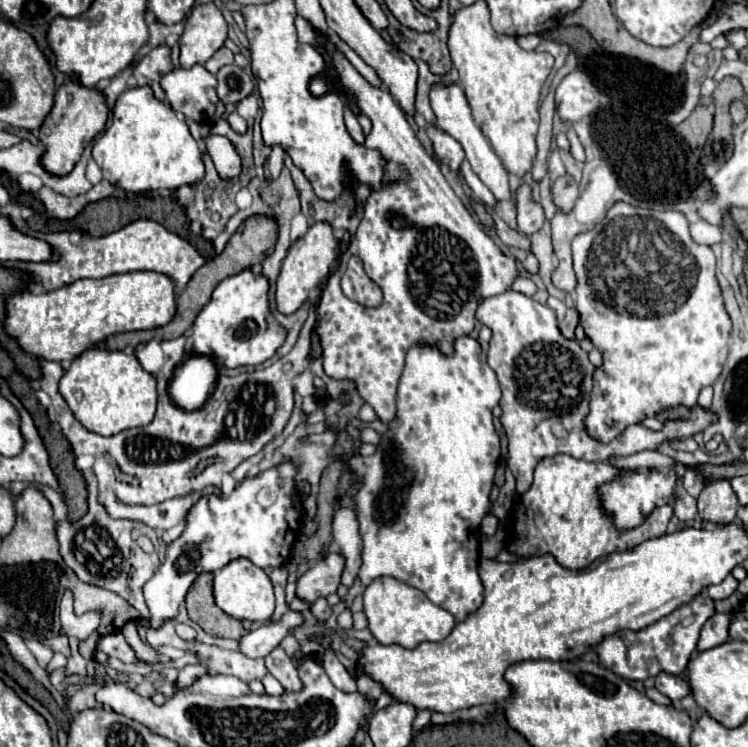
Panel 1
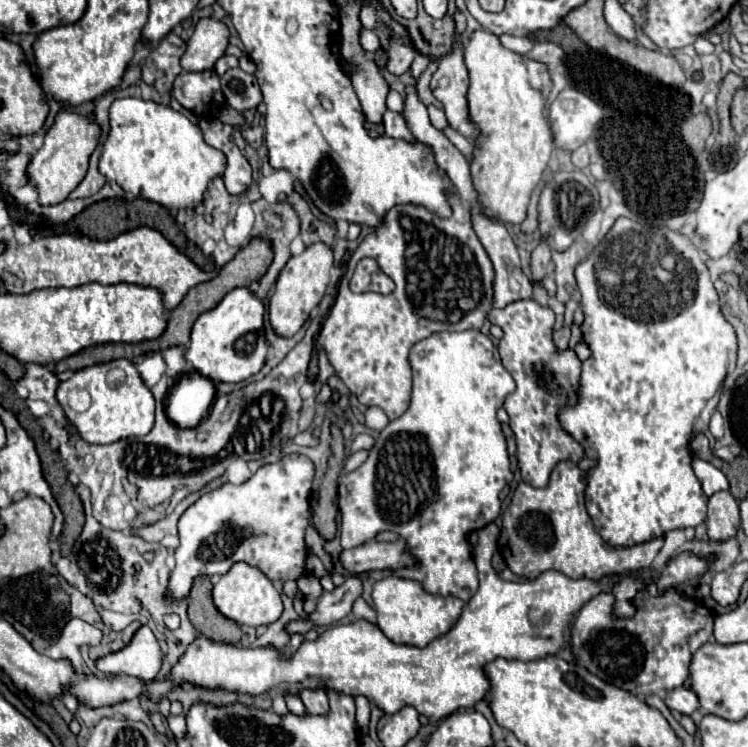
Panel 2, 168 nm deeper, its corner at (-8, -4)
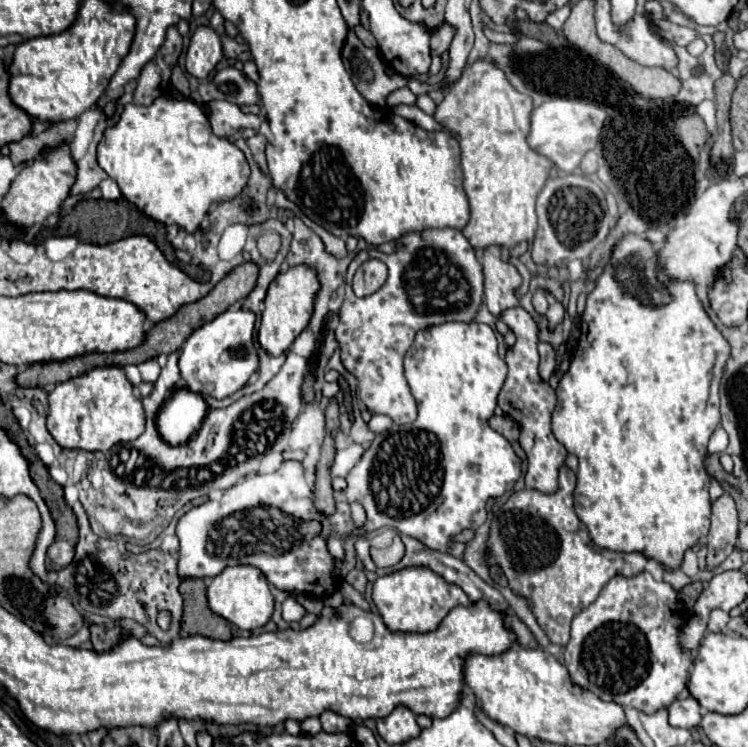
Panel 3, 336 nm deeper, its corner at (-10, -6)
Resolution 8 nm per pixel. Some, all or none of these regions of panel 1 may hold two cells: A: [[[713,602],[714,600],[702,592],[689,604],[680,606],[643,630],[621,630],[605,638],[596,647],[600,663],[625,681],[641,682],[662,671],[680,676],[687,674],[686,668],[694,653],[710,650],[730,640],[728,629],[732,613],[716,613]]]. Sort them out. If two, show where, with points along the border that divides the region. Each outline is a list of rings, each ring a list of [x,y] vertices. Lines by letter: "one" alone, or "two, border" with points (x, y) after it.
A: two, border (716, 613), (700, 628), (695, 647), (696, 652)

